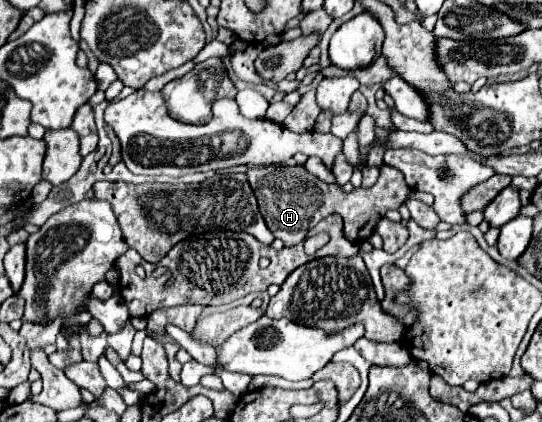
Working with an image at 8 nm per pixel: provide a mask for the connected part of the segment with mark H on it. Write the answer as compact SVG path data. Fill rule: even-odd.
M264 166L250 168L248 182L258 198L260 212L270 228L270 232L284 242L284 246L300 244L306 234L326 216L340 214L344 218L344 236L350 242L368 240L378 224L378 220L394 208L400 208L404 200L410 196L410 188L406 188L406 180L402 172L390 166L380 166L380 176L370 188L354 188L346 194L338 184L326 184L314 174L306 172L302 166ZM290 192L290 194L284 194Z

